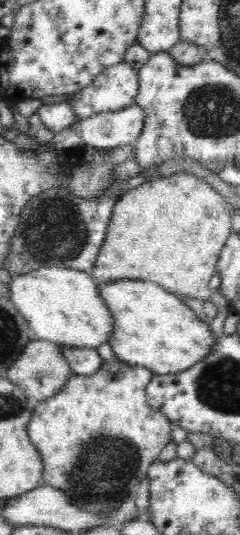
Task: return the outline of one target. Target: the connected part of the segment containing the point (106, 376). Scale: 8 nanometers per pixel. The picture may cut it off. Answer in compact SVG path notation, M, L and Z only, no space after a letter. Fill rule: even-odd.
M104 361L100 370L92 376L74 375L66 386L50 398L40 401L32 409L28 424L28 436L43 460L42 482L66 492L72 500L78 500L78 508L92 514L106 514L124 504L134 494L150 465L160 451L170 442L171 421L154 411L147 402L146 386L154 374L145 367L128 365L123 361Z

